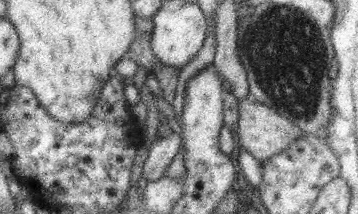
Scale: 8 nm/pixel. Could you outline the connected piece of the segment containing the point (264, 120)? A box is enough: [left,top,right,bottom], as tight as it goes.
[236,96,306,160]

